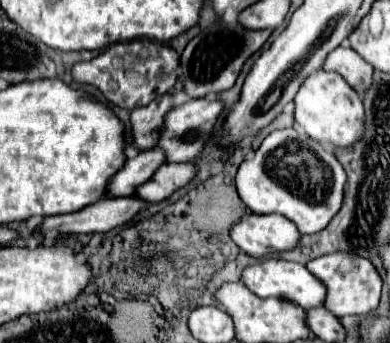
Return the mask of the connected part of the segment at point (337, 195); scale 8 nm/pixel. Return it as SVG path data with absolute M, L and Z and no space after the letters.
M295 128L275 130L263 140L259 150L251 158L245 158L241 162L239 172L237 172L237 190L239 190L241 200L255 214L273 214L273 212L277 212L277 214L283 214L289 220L293 220L301 234L317 234L331 222L331 218L343 206L345 170L343 170L343 166L339 164L339 160L335 158L335 154L331 150L327 150L319 142L311 140L307 134L301 132L301 140L299 140L299 132Z

